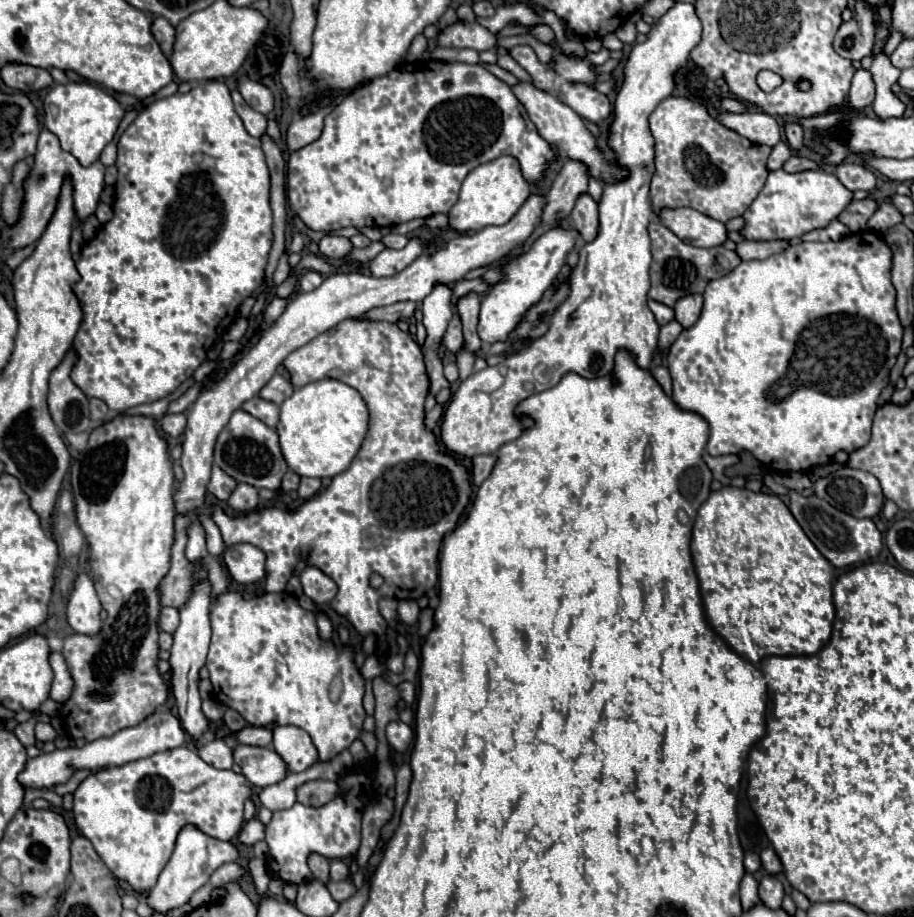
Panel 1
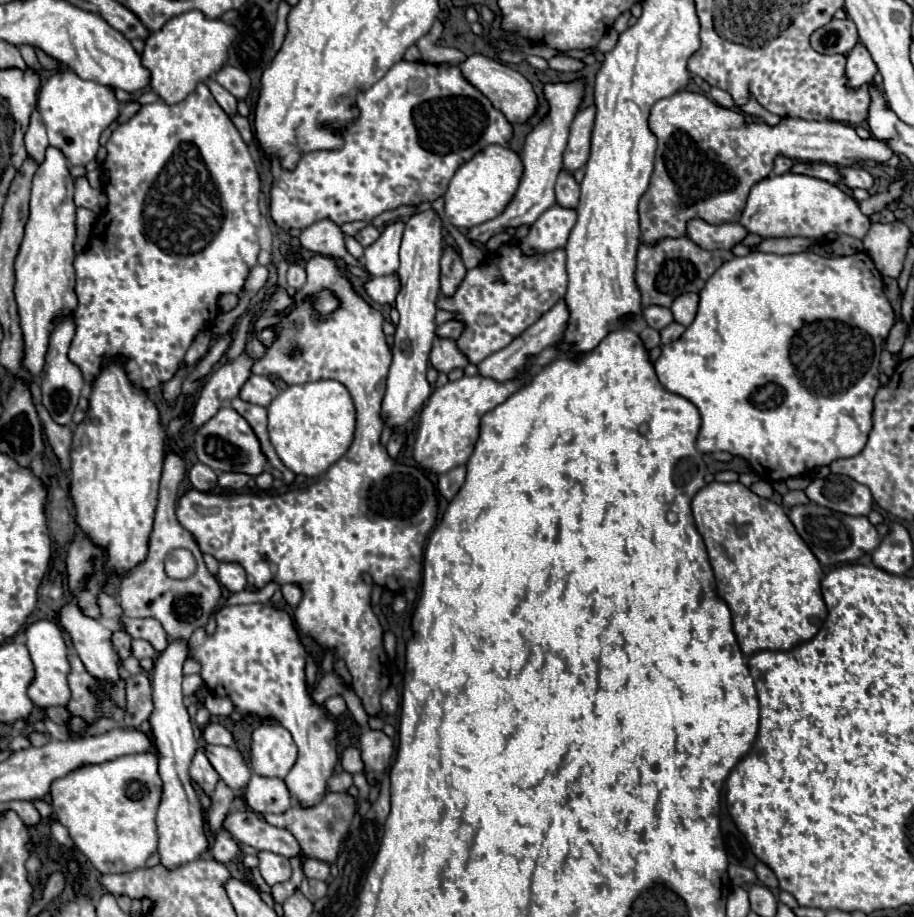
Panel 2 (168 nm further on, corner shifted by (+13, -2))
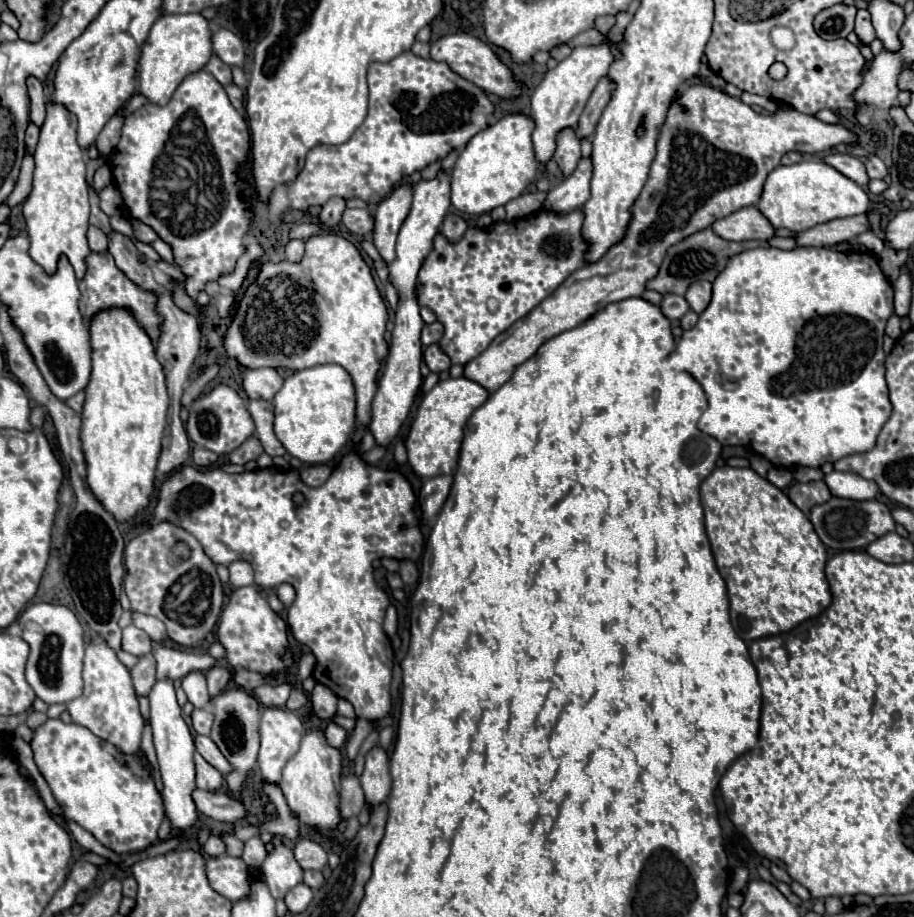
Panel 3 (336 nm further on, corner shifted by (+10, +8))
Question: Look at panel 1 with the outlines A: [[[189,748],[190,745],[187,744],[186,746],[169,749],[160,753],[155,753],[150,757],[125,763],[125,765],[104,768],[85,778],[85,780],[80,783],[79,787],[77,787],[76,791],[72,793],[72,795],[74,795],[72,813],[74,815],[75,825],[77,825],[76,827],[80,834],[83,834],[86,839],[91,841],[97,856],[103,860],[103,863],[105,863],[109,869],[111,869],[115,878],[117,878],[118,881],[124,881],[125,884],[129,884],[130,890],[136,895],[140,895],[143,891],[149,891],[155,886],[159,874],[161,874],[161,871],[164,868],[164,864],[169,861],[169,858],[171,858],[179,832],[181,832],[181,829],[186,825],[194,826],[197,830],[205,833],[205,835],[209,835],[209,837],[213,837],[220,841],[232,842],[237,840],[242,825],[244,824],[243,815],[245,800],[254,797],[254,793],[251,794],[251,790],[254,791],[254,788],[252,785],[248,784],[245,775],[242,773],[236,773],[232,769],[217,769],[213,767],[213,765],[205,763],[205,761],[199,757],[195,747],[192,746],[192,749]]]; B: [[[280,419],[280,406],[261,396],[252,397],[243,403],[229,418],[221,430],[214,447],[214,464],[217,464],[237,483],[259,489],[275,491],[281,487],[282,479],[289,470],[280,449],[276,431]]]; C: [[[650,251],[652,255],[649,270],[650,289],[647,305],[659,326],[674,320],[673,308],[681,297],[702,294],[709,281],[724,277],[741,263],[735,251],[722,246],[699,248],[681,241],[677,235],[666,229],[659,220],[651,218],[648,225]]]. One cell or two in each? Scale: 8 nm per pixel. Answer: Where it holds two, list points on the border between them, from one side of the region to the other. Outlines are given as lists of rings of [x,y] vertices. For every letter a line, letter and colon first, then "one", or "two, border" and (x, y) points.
A: one
B: two, border (241, 408), (258, 418), (275, 428)
C: two, border (648, 299), (652, 298), (671, 307)

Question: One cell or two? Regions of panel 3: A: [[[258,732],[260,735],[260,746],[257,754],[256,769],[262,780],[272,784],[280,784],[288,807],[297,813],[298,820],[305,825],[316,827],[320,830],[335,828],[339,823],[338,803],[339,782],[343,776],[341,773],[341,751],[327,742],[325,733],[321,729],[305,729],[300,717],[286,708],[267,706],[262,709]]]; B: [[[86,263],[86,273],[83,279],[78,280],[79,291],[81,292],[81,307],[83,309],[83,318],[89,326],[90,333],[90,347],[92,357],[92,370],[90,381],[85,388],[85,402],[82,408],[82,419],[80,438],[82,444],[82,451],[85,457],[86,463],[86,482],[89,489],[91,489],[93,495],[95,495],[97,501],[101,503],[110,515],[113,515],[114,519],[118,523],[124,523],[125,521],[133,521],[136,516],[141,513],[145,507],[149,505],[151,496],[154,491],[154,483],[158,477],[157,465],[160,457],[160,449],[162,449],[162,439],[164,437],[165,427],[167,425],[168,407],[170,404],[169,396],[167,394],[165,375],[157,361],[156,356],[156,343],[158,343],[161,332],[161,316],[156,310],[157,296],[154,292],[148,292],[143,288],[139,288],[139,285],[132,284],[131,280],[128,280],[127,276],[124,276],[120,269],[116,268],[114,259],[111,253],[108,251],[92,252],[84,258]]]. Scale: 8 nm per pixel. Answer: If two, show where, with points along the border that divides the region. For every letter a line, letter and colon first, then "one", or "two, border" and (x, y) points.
A: two, border (305, 729), (298, 749), (282, 768), (279, 778), (280, 783)
B: two, border (89, 324), (101, 310), (106, 308), (125, 308), (155, 344)

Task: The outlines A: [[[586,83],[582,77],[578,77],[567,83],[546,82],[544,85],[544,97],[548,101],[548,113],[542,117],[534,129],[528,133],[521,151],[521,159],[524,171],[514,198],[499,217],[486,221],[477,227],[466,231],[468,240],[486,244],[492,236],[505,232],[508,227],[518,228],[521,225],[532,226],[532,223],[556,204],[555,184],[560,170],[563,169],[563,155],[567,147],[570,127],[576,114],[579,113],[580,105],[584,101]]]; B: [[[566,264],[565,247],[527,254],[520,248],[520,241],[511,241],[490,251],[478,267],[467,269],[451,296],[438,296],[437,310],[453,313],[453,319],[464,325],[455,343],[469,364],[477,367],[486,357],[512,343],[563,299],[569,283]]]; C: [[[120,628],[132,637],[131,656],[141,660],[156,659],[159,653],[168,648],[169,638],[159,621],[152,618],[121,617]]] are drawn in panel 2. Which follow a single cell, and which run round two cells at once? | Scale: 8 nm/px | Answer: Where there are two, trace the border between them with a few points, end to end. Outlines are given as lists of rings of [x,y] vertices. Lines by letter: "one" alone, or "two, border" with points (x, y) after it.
A: one
B: one
C: two, border (132, 639), (143, 638), (157, 654)

